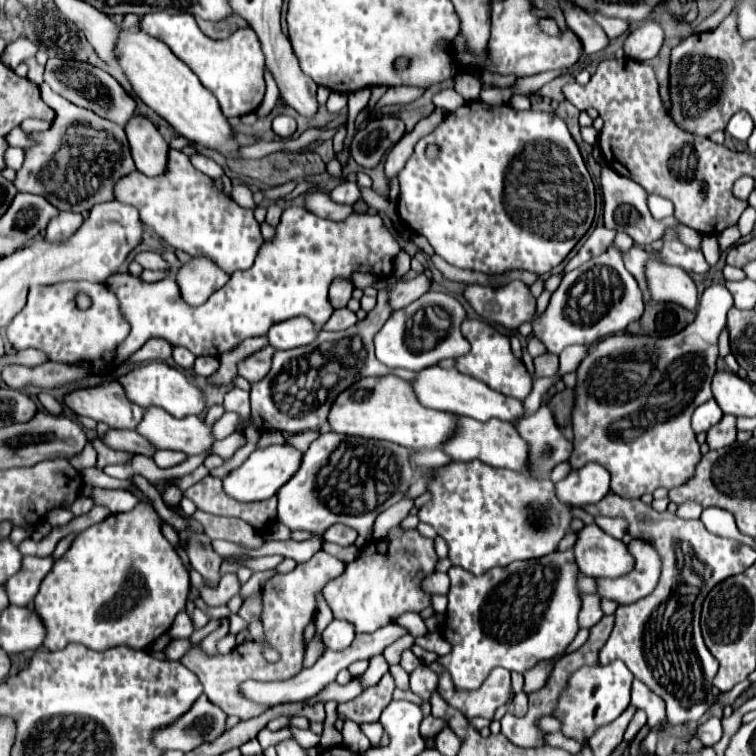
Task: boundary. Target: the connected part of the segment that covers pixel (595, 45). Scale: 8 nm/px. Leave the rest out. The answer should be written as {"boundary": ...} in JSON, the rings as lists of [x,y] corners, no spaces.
{"boundary":[[[567,8],[565,22],[569,30],[579,36],[585,54],[595,54],[608,46],[609,39],[605,32],[587,12],[579,8]]]}

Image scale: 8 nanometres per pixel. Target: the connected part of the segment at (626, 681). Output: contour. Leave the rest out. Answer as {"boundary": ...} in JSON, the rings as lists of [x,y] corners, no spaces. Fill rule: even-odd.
{"boundary":[[[615,660],[607,666],[583,666],[567,682],[567,688],[559,696],[559,702],[553,710],[553,716],[561,722],[561,732],[567,738],[577,740],[581,746],[587,746],[587,740],[601,728],[611,724],[623,714],[631,702],[631,682],[633,674],[621,660]]]}

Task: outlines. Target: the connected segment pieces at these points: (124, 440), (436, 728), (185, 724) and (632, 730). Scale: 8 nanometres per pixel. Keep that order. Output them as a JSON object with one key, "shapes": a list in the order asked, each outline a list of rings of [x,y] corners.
{"shapes":[[[[109,430],[103,442],[113,450],[129,452],[129,454],[143,454],[149,458],[153,458],[153,454],[157,452],[157,448],[147,438],[139,436],[133,430]]],[[[425,716],[423,722],[421,722],[421,738],[423,740],[429,740],[433,736],[437,736],[443,728],[447,728],[447,722],[445,720],[437,720],[435,716]]],[[[203,694],[185,716],[155,734],[155,746],[163,750],[191,752],[199,744],[221,736],[225,730],[225,718],[227,716]]],[[[637,710],[637,712],[635,712],[635,716],[633,716],[633,720],[631,720],[631,722],[629,722],[629,726],[627,726],[625,742],[631,742],[631,740],[635,738],[635,734],[637,734],[645,724],[647,724],[647,714],[645,714],[643,710]]]]}

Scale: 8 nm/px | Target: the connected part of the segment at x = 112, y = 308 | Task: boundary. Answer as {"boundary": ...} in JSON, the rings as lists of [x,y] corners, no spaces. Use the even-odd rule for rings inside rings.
{"boundary":[[[85,280],[59,282],[51,286],[33,284],[29,288],[25,308],[7,326],[7,340],[15,350],[35,348],[47,354],[49,362],[61,364],[93,364],[103,360],[105,354],[117,350],[117,346],[129,336],[131,326],[119,308],[119,298],[105,284],[93,284]],[[83,290],[91,298],[91,308],[81,312],[75,306],[75,294]]]}

